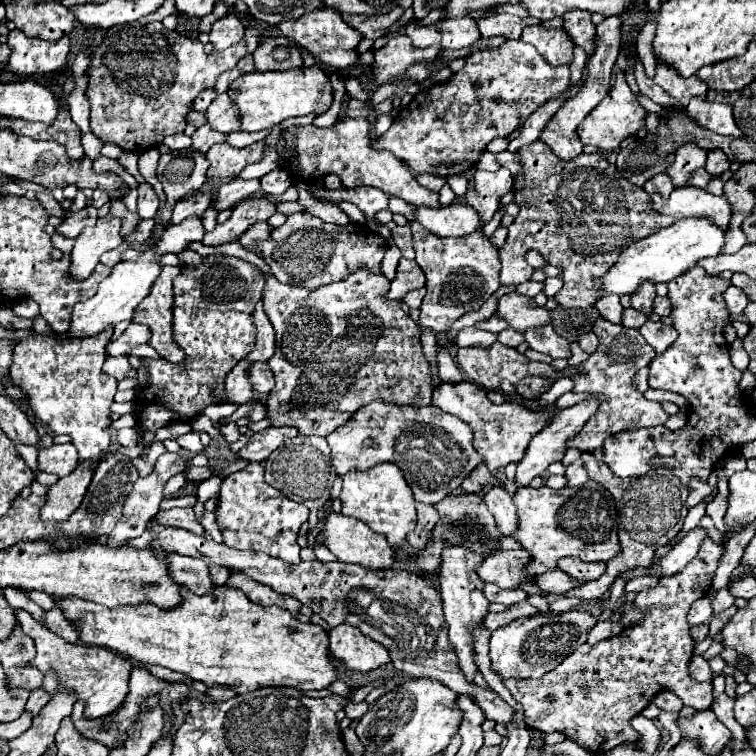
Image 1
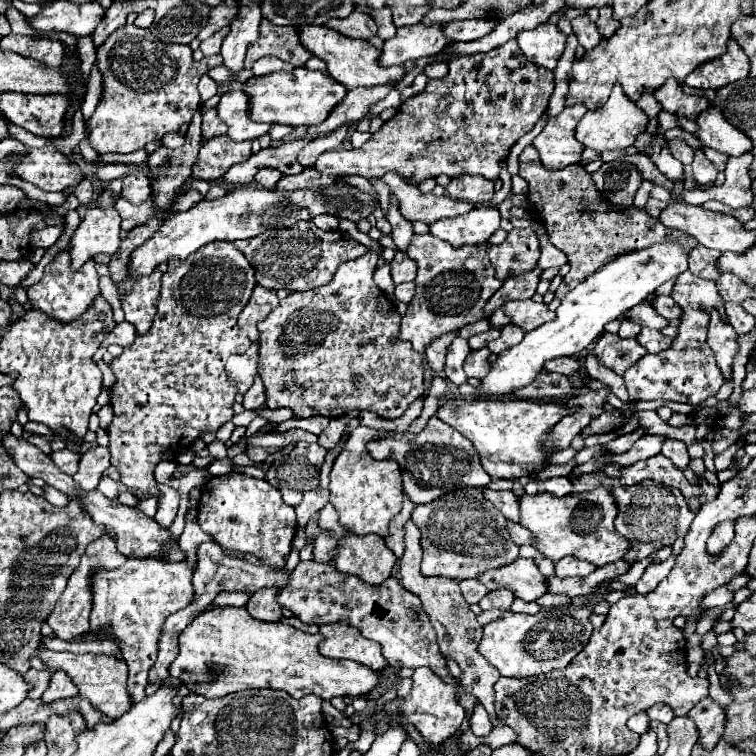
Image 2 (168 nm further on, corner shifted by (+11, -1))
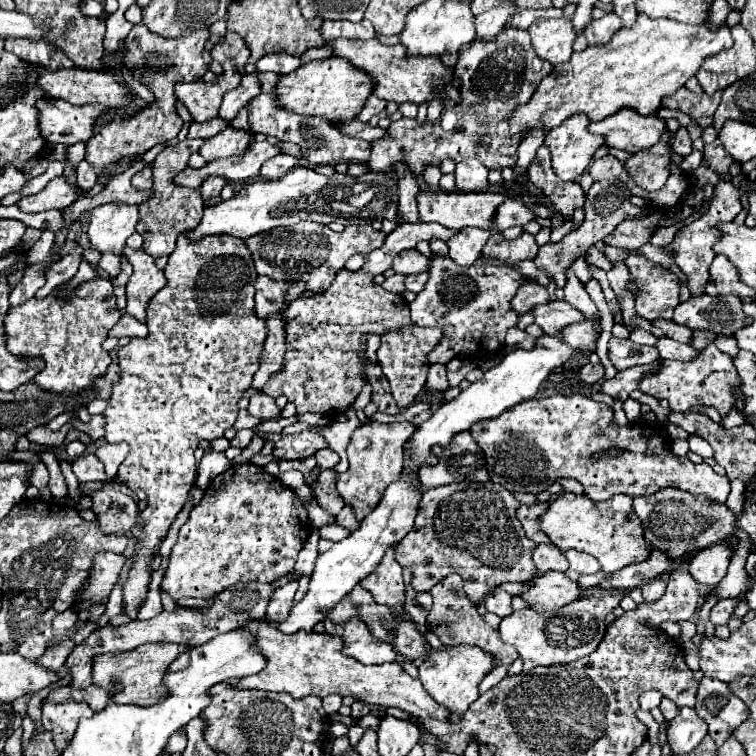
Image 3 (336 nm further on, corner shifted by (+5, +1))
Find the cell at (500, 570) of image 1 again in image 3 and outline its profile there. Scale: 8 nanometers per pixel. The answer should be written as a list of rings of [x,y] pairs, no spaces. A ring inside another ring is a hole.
[[[538,573],[538,577],[534,577],[534,581],[530,581],[530,585],[524,585],[526,591],[520,595],[534,611],[554,611],[554,609],[560,609],[562,605],[568,605],[570,601],[582,597],[580,589],[578,589],[578,583],[568,579],[564,573]]]

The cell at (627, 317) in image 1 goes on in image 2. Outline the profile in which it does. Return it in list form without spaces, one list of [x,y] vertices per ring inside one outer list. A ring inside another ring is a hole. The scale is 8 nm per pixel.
[[[624,319],[622,321],[622,325],[620,325],[620,331],[618,331],[618,335],[620,337],[638,337],[638,333],[640,333],[640,325],[638,323],[634,323],[634,321],[630,321],[630,319]]]

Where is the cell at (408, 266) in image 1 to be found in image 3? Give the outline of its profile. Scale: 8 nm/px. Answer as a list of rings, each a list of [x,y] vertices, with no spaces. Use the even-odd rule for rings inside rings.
[[[406,249],[396,255],[392,269],[400,275],[416,275],[426,271],[426,257],[416,249]]]

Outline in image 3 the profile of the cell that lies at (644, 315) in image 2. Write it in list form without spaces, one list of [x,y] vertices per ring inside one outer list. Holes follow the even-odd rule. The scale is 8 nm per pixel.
[[[652,321],[652,327],[662,329],[666,337],[676,339],[676,341],[682,341],[682,343],[688,343],[690,341],[690,335],[692,335],[690,329],[686,329],[684,325],[674,325],[674,321]]]

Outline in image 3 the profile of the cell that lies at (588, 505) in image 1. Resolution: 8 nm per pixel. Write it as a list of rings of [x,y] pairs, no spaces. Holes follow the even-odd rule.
[[[564,491],[554,497],[554,501],[550,501],[546,513],[538,517],[538,523],[562,553],[572,547],[584,551],[598,559],[604,573],[612,573],[630,563],[644,561],[650,555],[650,545],[642,537],[640,519],[632,511],[632,497],[628,495],[614,495],[608,501],[594,503],[586,495],[572,495]]]

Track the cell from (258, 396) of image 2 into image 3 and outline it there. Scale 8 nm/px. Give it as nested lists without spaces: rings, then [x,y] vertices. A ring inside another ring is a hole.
[[[260,391],[260,393],[254,393],[250,397],[248,413],[254,415],[254,417],[260,417],[262,421],[266,421],[266,419],[276,419],[280,415],[280,409],[276,407],[276,401],[270,395]]]

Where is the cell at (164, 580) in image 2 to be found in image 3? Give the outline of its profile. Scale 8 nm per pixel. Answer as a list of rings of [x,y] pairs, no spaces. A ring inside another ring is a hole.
[[[254,463],[232,465],[228,471],[212,479],[204,499],[192,509],[190,519],[182,525],[164,571],[160,591],[172,599],[212,599],[236,583],[270,583],[294,569],[294,561],[298,559],[308,535],[306,509],[292,489]]]

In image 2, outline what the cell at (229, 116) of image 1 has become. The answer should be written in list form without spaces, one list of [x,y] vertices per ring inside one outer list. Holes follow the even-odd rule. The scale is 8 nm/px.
[[[230,91],[220,97],[218,117],[228,125],[228,137],[234,141],[258,139],[270,131],[270,123],[256,123],[250,119],[250,99],[244,91]]]

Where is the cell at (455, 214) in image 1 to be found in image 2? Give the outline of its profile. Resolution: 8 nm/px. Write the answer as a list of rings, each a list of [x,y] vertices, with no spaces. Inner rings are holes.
[[[496,205],[478,207],[476,211],[470,211],[468,215],[452,217],[452,219],[440,219],[432,223],[430,233],[452,247],[462,245],[476,245],[490,239],[494,231],[500,227],[500,211]]]

